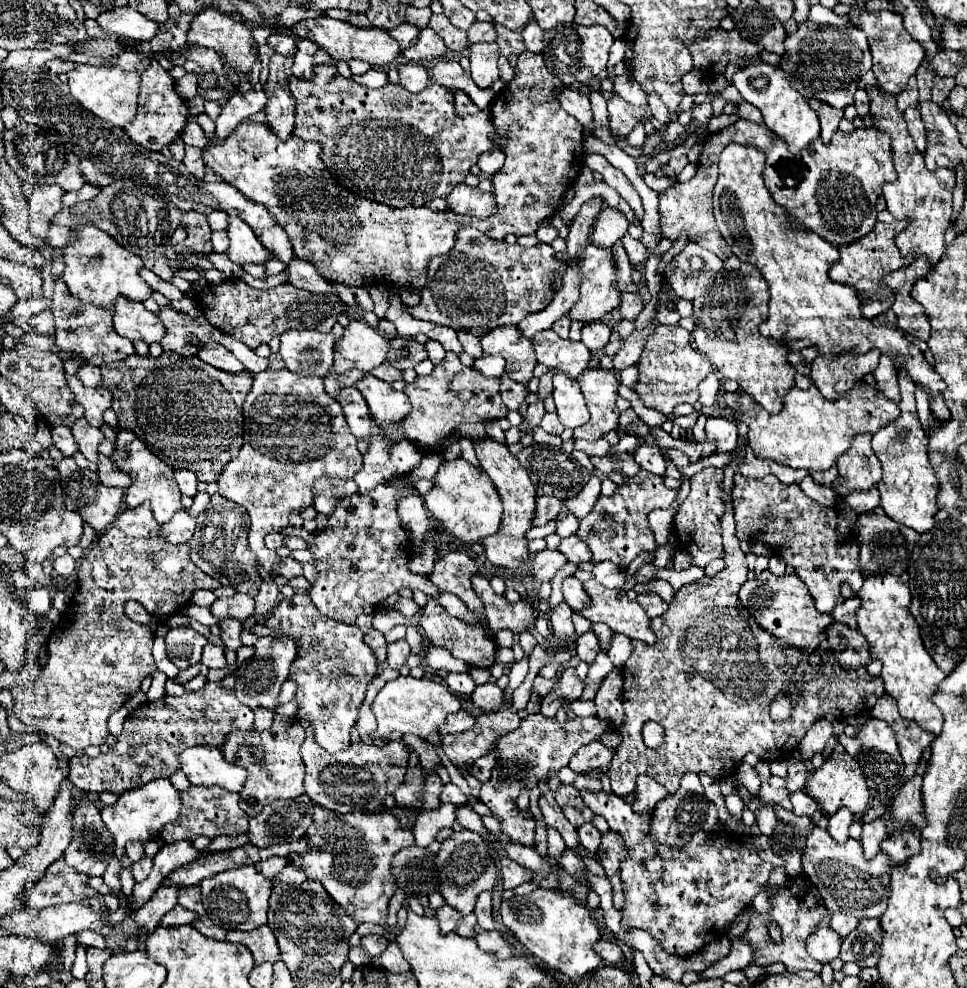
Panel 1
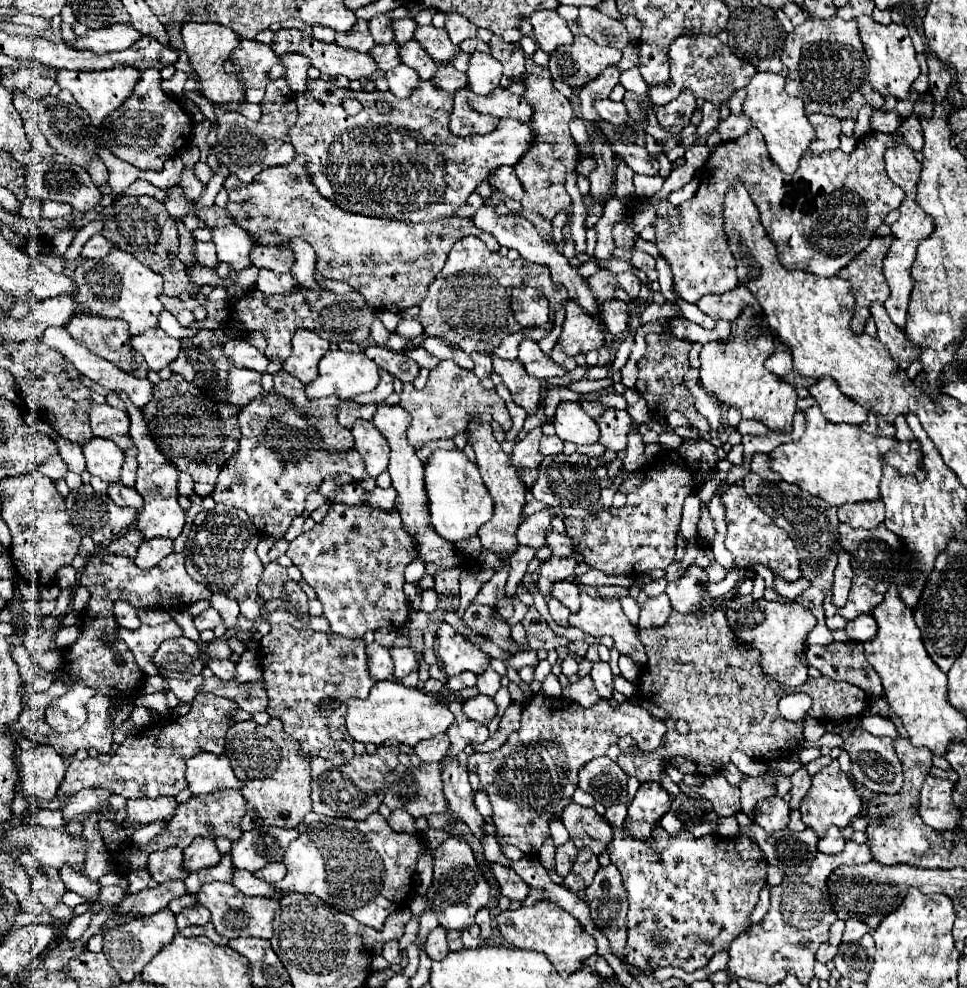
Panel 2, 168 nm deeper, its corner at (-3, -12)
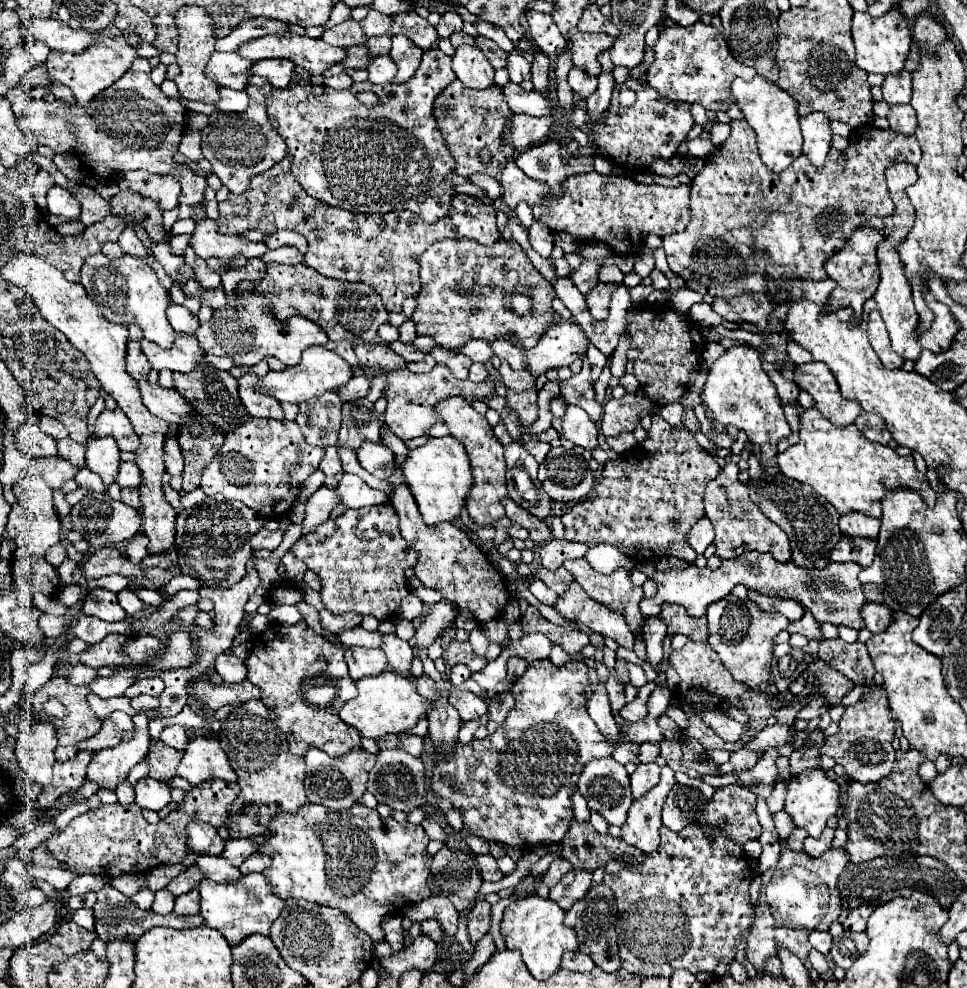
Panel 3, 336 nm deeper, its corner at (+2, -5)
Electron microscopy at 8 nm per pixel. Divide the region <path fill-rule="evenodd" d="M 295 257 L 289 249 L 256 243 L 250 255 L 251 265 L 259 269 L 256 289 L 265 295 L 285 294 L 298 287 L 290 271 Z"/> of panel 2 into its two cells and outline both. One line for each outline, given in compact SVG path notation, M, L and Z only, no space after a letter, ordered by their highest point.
M256 243L250 255L251 265L276 273L290 273L295 257L289 249Z
M259 269L256 289L265 295L285 294L298 287L297 280L291 273L276 273L272 270Z

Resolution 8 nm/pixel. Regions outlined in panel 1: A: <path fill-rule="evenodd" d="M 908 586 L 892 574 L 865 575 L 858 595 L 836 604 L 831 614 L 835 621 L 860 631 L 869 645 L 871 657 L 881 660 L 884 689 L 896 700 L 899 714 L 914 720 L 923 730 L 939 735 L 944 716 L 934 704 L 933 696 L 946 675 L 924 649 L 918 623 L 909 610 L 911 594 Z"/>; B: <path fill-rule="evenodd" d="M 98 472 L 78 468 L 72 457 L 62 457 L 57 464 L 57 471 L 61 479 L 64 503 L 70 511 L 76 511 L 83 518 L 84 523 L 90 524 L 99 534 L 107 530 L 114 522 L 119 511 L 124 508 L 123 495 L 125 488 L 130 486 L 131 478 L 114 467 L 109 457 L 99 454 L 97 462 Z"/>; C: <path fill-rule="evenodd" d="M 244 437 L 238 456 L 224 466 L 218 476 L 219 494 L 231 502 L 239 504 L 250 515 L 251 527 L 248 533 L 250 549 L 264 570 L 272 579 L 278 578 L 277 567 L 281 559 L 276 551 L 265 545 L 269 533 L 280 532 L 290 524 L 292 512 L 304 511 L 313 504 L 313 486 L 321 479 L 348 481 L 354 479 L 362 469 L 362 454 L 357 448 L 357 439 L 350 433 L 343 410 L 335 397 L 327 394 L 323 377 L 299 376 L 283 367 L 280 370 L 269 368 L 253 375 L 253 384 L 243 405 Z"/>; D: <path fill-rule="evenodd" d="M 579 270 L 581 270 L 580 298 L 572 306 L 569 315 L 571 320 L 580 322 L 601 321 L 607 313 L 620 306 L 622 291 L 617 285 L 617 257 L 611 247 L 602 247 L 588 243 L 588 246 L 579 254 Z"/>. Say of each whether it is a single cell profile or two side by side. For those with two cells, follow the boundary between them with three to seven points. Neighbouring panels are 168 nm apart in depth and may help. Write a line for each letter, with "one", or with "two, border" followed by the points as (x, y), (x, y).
A: two, border (857, 595), (860, 602), (855, 612), (857, 628)
B: two, border (97, 472), (96, 475), (103, 483), (119, 487), (123, 490)
C: one
D: one

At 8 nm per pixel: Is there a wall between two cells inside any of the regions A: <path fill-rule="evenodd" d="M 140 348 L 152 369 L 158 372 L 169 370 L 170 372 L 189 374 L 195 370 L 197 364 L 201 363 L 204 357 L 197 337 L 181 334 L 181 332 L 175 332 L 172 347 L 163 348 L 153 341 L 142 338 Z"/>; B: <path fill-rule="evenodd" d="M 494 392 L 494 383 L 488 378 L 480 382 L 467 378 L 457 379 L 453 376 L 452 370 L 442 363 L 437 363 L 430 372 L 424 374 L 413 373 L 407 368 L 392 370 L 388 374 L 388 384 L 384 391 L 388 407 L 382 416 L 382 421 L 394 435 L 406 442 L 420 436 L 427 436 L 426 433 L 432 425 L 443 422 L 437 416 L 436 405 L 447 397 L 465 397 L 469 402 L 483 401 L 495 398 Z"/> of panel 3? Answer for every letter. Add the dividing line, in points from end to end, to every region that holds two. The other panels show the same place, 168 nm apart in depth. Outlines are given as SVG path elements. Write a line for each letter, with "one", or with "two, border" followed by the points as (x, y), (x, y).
A: one
B: one

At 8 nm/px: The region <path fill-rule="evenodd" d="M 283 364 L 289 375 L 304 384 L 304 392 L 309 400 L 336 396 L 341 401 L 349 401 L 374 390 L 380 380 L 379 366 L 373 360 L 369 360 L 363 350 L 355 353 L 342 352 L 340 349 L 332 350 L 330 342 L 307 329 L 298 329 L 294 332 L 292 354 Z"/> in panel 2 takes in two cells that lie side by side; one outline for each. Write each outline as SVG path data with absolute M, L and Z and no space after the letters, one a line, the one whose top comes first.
M298 329L292 336L292 354L283 363L283 368L302 384L311 382L317 378L318 362L329 349L330 342L320 338L315 332Z
M329 349L324 358L321 358L320 362L318 362L317 378L304 384L304 392L309 400L336 396L341 401L349 401L358 395L374 390L379 384L380 371L377 363L369 360L363 350L347 353L342 352L340 349Z

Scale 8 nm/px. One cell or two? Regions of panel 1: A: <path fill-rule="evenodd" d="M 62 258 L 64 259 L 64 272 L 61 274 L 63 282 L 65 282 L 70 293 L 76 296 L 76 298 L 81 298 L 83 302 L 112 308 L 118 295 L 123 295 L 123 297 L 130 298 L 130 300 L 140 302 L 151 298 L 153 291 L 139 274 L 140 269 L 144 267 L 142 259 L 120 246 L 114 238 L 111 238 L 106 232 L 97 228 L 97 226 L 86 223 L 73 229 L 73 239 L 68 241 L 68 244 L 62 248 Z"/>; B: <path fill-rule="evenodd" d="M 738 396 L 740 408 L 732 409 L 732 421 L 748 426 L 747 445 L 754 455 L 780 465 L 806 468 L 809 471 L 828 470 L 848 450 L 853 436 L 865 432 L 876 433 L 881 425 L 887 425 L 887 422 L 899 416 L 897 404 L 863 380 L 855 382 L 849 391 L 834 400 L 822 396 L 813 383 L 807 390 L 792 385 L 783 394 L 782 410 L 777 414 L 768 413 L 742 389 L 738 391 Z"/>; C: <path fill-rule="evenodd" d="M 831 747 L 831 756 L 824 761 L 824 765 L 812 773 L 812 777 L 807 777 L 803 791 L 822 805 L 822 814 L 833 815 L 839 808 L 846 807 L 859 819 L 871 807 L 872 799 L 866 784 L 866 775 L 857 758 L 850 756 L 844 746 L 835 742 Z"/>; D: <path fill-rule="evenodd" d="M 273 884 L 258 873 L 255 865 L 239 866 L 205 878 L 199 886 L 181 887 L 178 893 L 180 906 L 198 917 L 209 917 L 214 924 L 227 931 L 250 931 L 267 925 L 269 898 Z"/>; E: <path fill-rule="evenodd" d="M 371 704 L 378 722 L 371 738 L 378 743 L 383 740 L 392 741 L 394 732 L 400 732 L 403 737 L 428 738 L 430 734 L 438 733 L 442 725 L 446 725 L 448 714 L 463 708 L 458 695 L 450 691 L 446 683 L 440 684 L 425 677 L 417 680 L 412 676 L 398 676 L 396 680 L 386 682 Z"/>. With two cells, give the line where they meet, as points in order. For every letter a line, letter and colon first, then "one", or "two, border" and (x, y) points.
A: one
B: one
C: one
D: two, border (199, 886), (200, 899), (207, 916)
E: one

